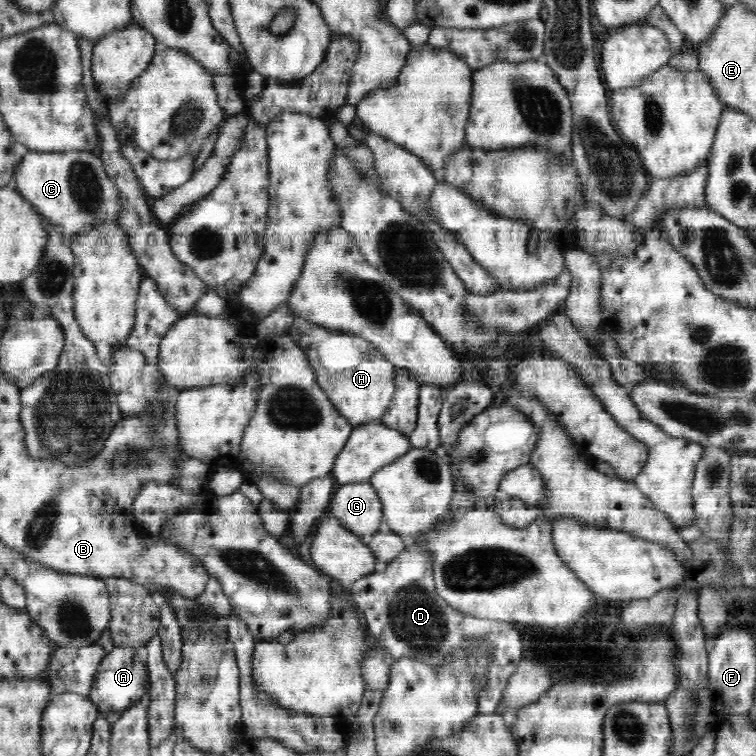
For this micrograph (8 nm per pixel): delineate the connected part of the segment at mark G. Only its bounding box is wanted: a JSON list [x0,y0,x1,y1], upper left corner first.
[328,481,384,540]

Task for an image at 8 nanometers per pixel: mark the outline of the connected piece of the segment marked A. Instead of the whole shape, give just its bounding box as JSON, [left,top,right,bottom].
[89,647,150,714]

